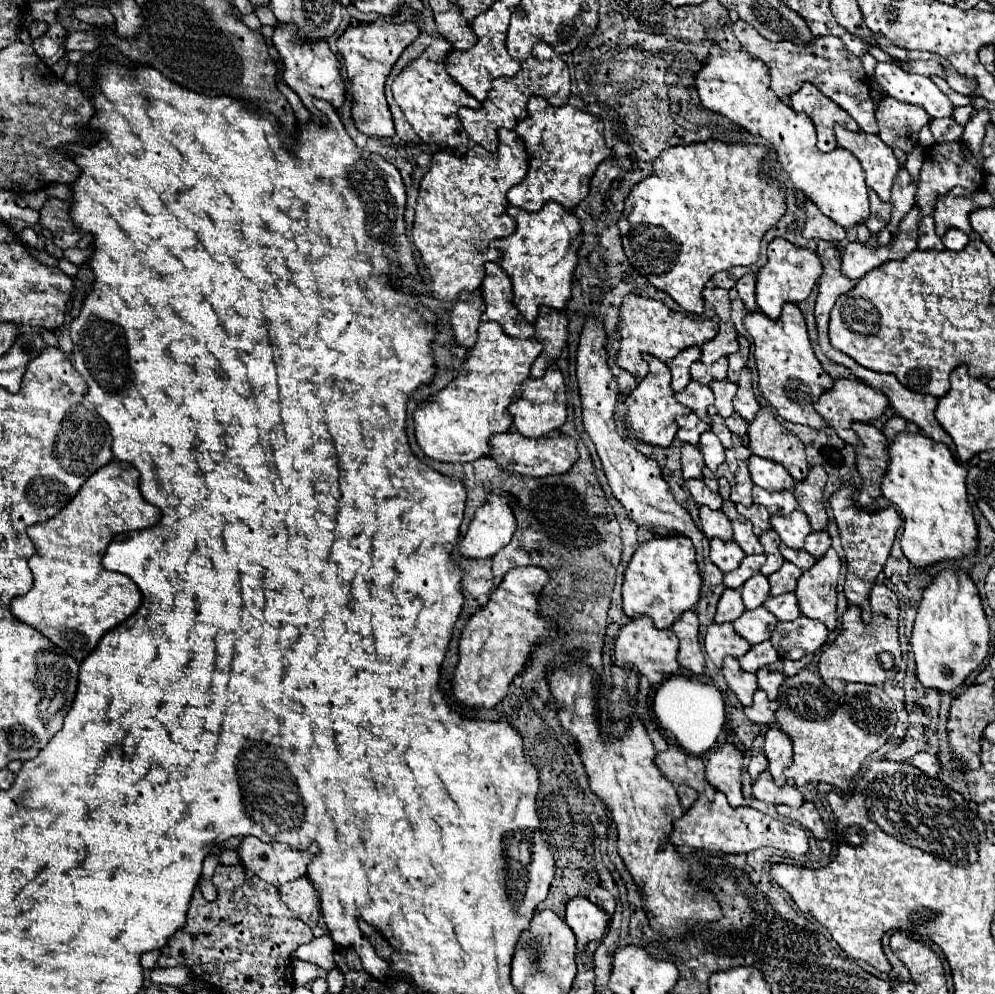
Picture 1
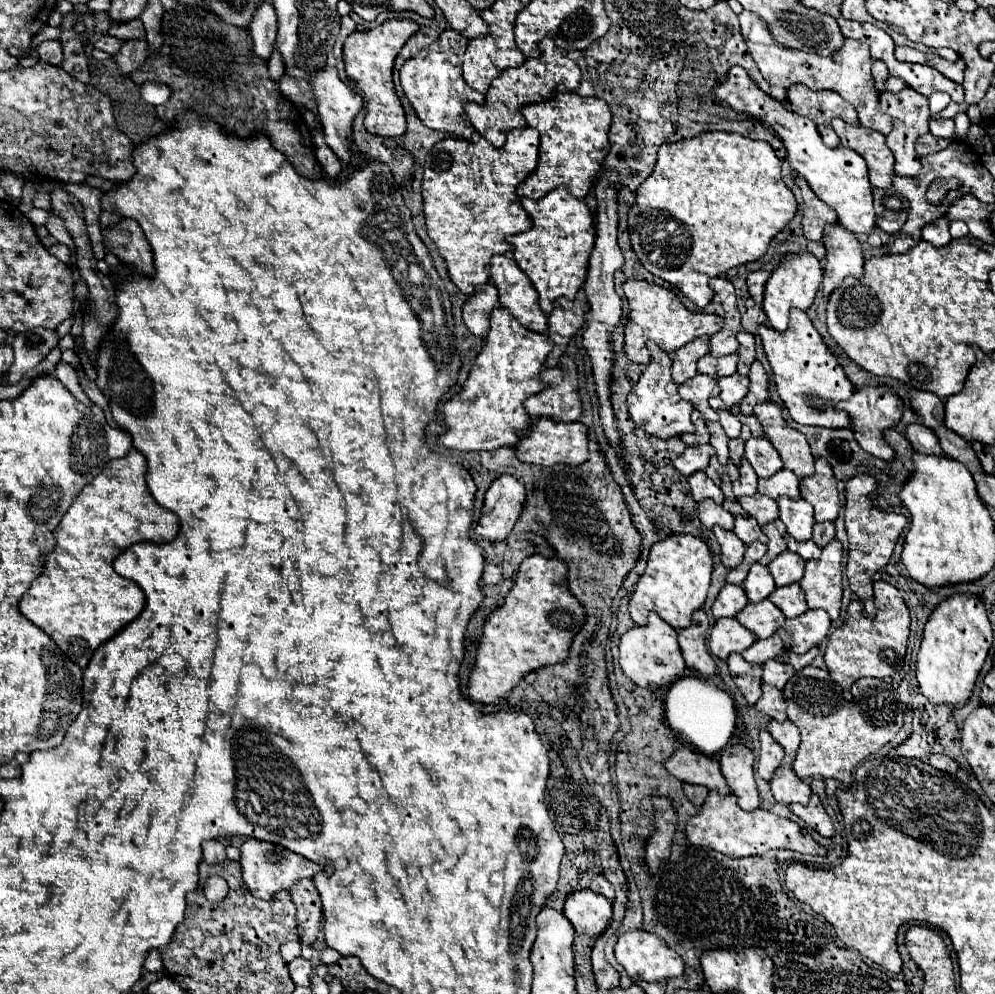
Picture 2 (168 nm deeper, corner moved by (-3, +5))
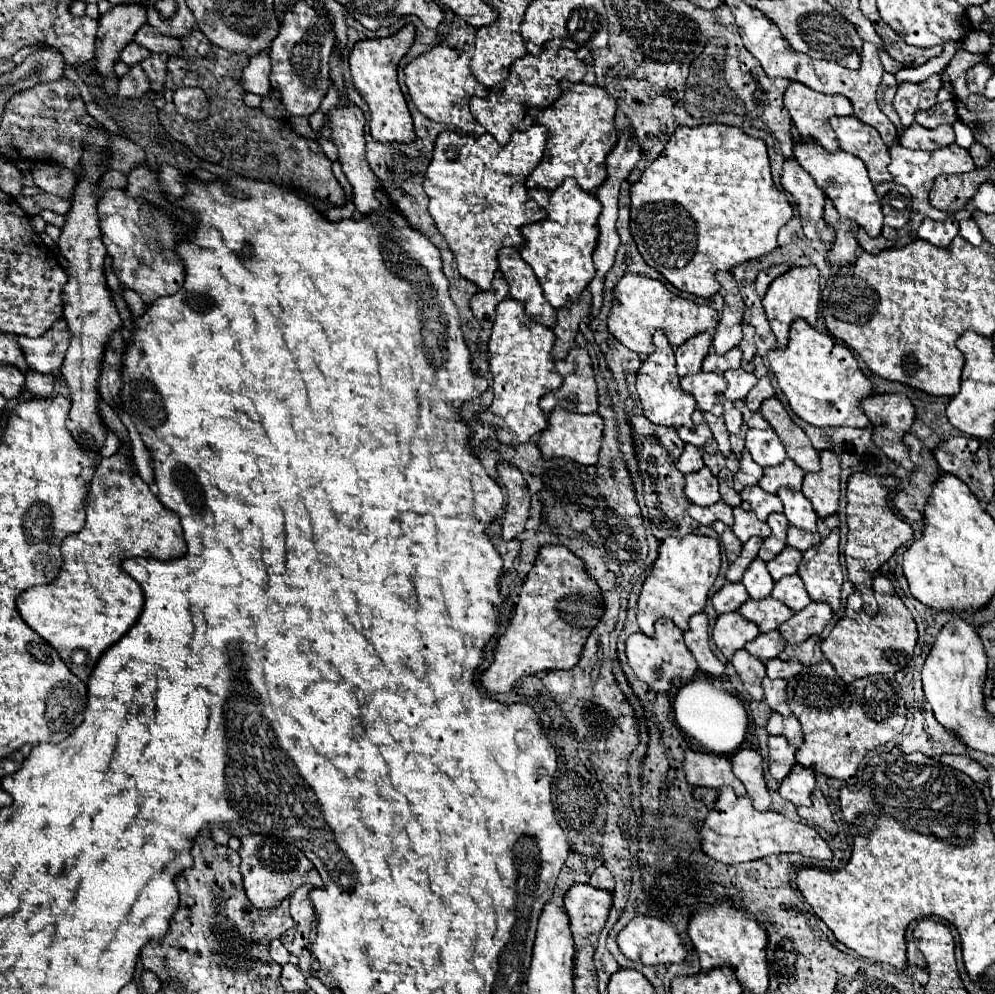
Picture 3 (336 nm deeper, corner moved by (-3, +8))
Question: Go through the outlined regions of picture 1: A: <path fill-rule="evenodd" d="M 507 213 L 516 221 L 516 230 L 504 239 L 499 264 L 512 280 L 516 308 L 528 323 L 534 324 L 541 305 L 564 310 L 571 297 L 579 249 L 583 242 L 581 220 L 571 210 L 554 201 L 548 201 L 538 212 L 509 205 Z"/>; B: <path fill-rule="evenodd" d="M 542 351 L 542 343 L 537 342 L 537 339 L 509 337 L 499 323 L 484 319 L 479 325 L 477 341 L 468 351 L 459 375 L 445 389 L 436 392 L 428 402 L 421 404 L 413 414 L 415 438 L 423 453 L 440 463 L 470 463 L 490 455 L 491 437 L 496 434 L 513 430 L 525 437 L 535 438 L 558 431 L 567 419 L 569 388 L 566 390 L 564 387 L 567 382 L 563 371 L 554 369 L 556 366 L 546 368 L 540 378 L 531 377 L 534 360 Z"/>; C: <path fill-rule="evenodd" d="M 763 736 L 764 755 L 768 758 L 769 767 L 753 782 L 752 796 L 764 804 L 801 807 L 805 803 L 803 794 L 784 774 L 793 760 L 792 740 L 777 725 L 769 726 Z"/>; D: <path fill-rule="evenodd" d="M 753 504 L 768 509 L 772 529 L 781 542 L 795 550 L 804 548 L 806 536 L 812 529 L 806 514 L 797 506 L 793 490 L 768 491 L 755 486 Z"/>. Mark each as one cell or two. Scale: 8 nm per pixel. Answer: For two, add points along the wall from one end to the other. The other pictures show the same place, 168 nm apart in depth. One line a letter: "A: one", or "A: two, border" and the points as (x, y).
A: one
B: two, border (530, 376), (521, 384), (521, 396), (508, 407), (512, 420), (511, 429)
C: two, border (769, 769), (769, 773), (775, 783), (780, 784), (788, 781)
D: two, border (797, 507), (788, 514), (770, 515)

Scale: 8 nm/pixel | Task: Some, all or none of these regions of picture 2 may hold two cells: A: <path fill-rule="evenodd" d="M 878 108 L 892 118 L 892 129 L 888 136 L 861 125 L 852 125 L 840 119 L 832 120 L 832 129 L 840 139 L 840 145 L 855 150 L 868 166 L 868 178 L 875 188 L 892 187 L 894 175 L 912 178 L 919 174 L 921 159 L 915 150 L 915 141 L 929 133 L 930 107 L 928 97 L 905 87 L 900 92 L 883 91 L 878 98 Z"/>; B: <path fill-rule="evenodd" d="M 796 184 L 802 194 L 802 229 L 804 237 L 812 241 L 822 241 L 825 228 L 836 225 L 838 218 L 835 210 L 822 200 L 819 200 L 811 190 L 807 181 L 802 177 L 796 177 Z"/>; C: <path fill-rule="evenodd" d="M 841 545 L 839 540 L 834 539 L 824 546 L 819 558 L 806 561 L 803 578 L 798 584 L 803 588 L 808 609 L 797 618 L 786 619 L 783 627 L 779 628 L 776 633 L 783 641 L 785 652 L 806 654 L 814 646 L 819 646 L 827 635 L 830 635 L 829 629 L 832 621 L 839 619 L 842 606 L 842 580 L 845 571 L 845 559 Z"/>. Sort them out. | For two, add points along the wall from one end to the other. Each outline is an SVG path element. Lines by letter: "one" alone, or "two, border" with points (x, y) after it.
A: two, border (886, 137), (886, 145), (894, 156), (894, 174)
B: one
C: two, border (808, 609), (821, 608), (831, 621)

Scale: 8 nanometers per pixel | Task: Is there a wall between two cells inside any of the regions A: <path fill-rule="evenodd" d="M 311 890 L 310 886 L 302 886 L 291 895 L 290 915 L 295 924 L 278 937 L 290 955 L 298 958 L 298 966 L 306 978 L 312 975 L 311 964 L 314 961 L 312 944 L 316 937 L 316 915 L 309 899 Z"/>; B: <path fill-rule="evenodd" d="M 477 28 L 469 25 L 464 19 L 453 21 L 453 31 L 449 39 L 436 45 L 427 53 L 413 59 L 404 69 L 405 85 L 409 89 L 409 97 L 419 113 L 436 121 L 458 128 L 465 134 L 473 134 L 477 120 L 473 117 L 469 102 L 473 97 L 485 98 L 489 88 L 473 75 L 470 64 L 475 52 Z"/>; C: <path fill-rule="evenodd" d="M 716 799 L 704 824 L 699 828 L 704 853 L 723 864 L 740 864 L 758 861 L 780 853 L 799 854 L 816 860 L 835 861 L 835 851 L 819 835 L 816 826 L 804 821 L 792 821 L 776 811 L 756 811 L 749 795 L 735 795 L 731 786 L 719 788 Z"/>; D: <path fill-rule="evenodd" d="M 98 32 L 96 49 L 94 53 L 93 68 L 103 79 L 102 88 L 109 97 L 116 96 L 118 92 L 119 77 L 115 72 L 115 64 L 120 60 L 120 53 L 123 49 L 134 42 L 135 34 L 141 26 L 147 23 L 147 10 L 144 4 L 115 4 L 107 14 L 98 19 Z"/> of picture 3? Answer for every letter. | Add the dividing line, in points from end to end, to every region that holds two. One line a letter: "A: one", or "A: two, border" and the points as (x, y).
A: one
B: one
C: one
D: one

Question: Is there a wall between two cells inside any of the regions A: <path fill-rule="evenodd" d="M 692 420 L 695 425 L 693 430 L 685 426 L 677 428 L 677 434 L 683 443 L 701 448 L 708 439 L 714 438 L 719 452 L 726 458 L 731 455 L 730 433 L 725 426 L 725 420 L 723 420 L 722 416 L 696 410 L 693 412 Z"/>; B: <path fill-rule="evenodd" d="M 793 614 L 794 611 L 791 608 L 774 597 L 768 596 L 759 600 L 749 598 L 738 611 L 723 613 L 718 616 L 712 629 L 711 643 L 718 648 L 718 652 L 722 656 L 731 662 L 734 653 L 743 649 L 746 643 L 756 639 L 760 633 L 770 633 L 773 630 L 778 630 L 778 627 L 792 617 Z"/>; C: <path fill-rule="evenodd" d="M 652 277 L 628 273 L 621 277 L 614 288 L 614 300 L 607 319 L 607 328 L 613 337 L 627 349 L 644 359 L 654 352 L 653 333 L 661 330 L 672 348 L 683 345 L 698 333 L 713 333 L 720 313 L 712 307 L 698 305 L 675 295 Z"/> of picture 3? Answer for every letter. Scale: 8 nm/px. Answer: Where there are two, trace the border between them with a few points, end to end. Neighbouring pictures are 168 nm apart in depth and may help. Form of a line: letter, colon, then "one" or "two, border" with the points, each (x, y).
A: two, border (704, 412), (704, 421), (710, 429), (712, 437)
B: two, border (737, 612), (751, 620), (760, 632)
C: one

